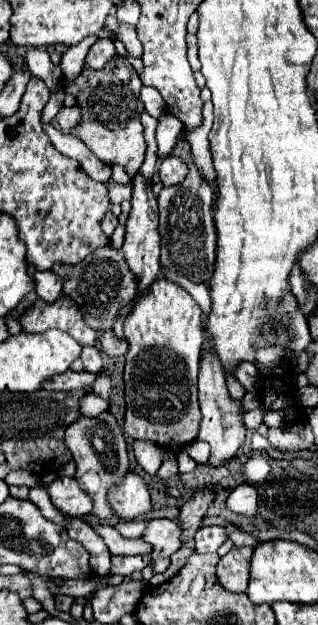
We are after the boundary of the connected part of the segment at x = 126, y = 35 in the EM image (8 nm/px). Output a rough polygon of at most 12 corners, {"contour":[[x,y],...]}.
{"contour":[[107,17],[105,25],[117,33],[131,57],[141,57],[141,43],[133,25]]}

